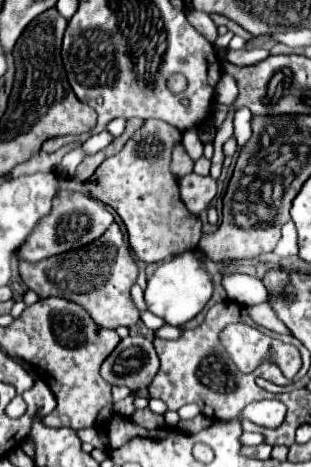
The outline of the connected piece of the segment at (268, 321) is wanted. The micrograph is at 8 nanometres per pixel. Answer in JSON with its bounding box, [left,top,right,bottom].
[250,304,290,334]

